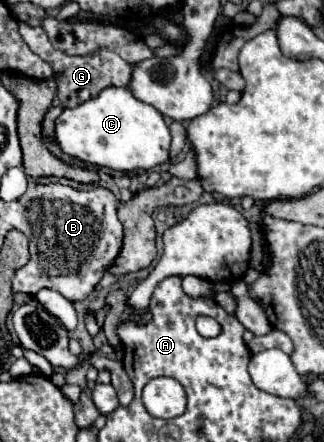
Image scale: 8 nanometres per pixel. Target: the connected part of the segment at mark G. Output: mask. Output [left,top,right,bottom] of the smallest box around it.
[19,22,133,108]

